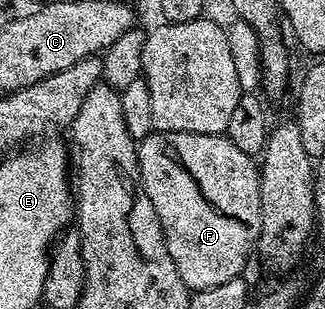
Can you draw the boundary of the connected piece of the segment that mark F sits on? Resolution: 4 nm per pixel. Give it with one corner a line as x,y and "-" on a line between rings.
154,132
140,139
137,147
137,163
141,169
141,186
147,192
151,204
161,221
161,228
165,231
167,252
171,252
171,260
183,280
183,284
190,291
215,288
219,284
227,284
227,280
242,277
245,265
249,262
249,253
254,253
257,239
261,236
261,171
258,163
247,152
239,152
235,144
225,134
192,134
191,132

